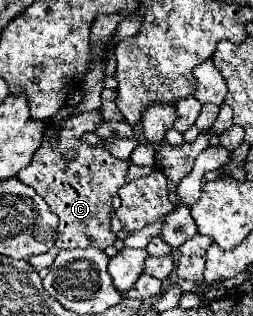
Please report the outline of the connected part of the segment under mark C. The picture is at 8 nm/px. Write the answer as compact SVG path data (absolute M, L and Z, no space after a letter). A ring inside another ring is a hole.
M101 110L71 114L69 118L61 120L59 124L49 122L43 134L41 148L33 154L33 160L27 168L19 170L17 178L29 186L49 204L49 208L59 216L59 236L53 248L41 256L27 258L33 270L49 268L63 248L101 248L105 250L115 242L115 234L111 232L111 212L113 212L113 198L117 190L141 176L153 172L153 168L135 166L131 160L113 158L105 148L93 148L81 136L85 132L95 132L97 126L103 122ZM73 150L77 156L73 160L65 158L65 152Z

